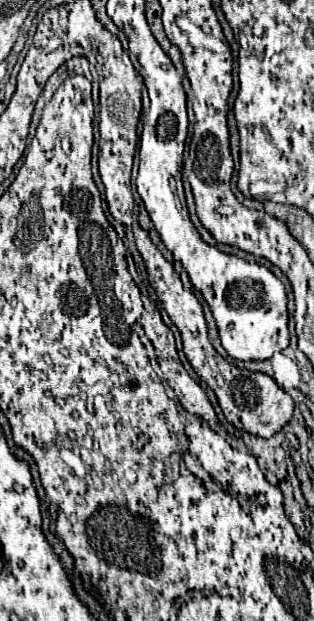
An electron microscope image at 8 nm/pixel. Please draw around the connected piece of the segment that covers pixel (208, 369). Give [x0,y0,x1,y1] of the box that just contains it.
[135,230,295,438]

